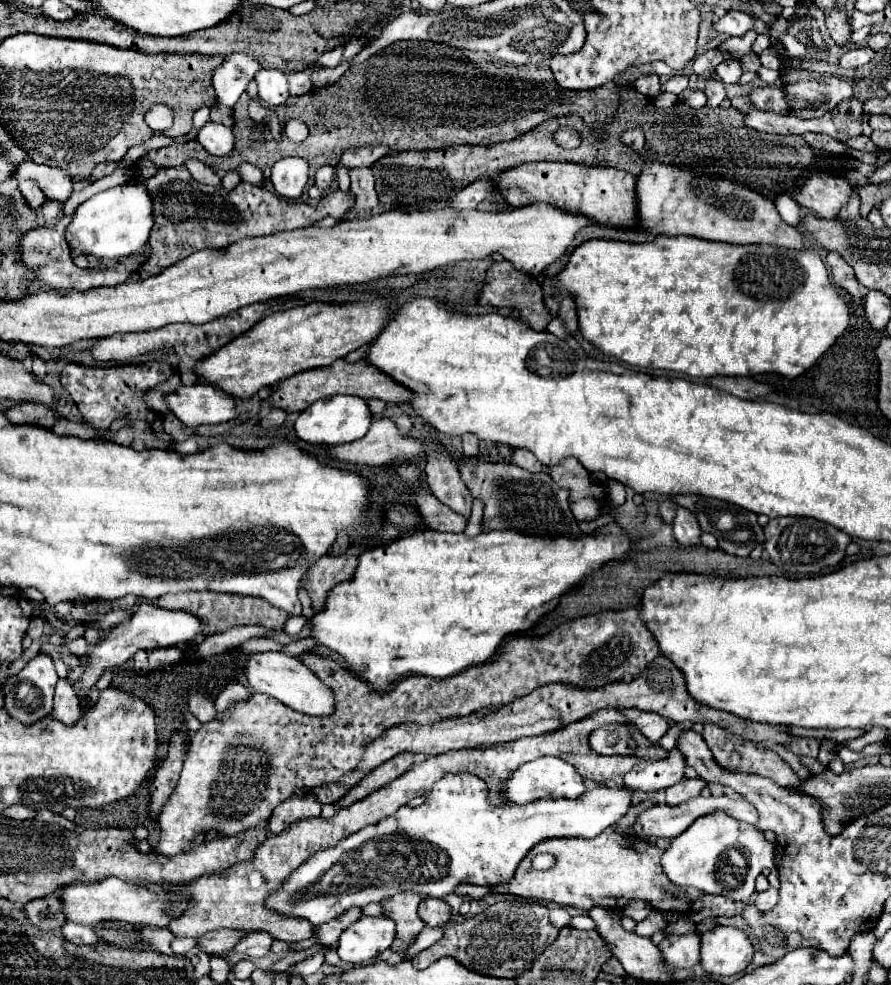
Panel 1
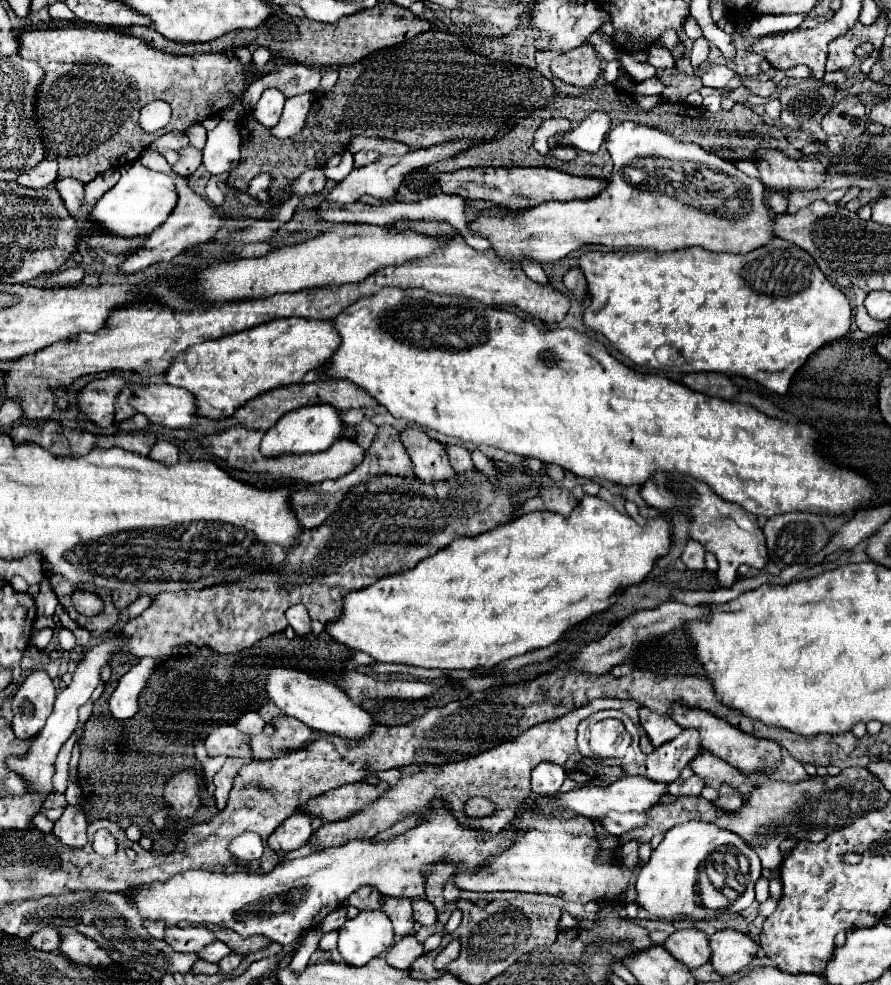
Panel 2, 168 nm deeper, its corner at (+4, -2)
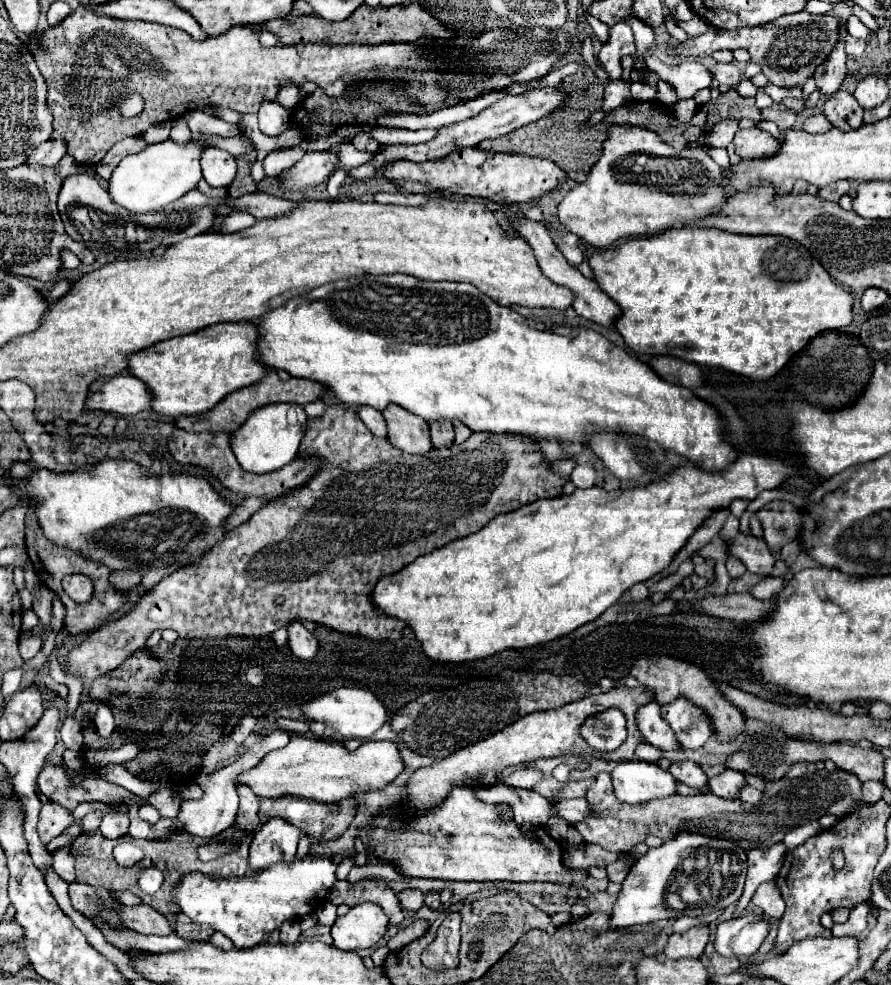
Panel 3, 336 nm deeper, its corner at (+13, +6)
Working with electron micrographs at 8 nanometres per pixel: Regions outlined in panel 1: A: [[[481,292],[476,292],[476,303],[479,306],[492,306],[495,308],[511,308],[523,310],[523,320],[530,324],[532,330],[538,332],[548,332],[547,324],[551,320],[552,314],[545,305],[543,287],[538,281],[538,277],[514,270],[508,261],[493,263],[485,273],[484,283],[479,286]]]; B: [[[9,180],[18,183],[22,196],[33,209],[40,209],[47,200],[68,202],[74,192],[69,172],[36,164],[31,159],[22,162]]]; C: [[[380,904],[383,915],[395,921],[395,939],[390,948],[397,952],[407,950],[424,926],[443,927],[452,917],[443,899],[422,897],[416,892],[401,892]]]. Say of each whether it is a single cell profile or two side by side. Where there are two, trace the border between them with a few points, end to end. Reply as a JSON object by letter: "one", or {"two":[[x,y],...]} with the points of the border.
{"A":"one","B":{"two":[[18,183],[24,179],[34,181],[48,199]]},"C":{"two":[[422,897],[417,904],[417,912],[420,919],[426,925]]}}

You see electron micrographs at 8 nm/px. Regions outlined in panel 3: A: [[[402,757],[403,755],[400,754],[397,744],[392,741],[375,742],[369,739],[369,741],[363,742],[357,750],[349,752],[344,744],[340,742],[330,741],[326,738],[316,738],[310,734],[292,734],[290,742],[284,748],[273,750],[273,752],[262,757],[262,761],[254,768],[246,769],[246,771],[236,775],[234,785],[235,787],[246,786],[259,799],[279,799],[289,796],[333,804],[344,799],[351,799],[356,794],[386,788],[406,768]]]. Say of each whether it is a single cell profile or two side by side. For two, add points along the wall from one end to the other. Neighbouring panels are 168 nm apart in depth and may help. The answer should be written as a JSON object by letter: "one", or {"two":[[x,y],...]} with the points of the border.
{"A":"one"}

